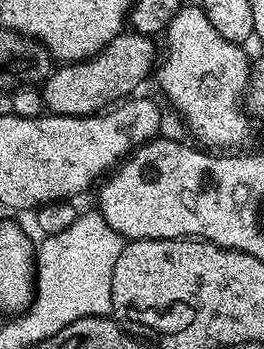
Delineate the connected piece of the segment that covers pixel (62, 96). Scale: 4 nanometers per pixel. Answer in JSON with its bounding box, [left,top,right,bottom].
[41,31,158,117]

